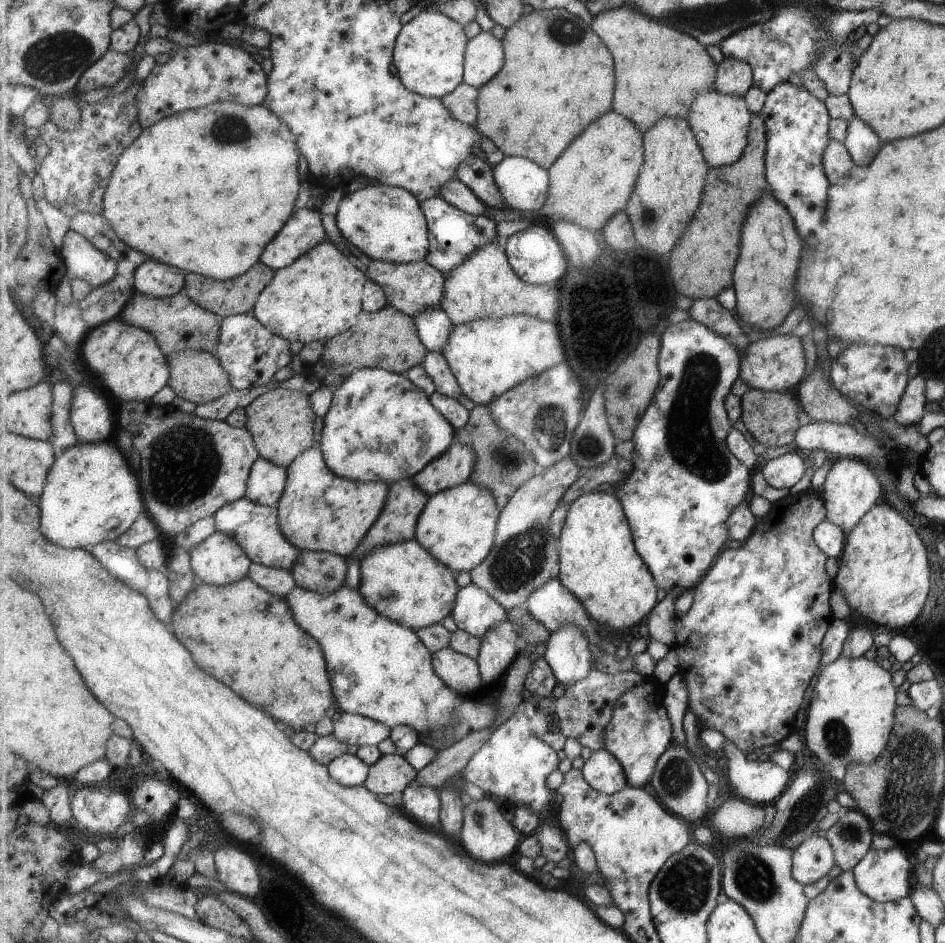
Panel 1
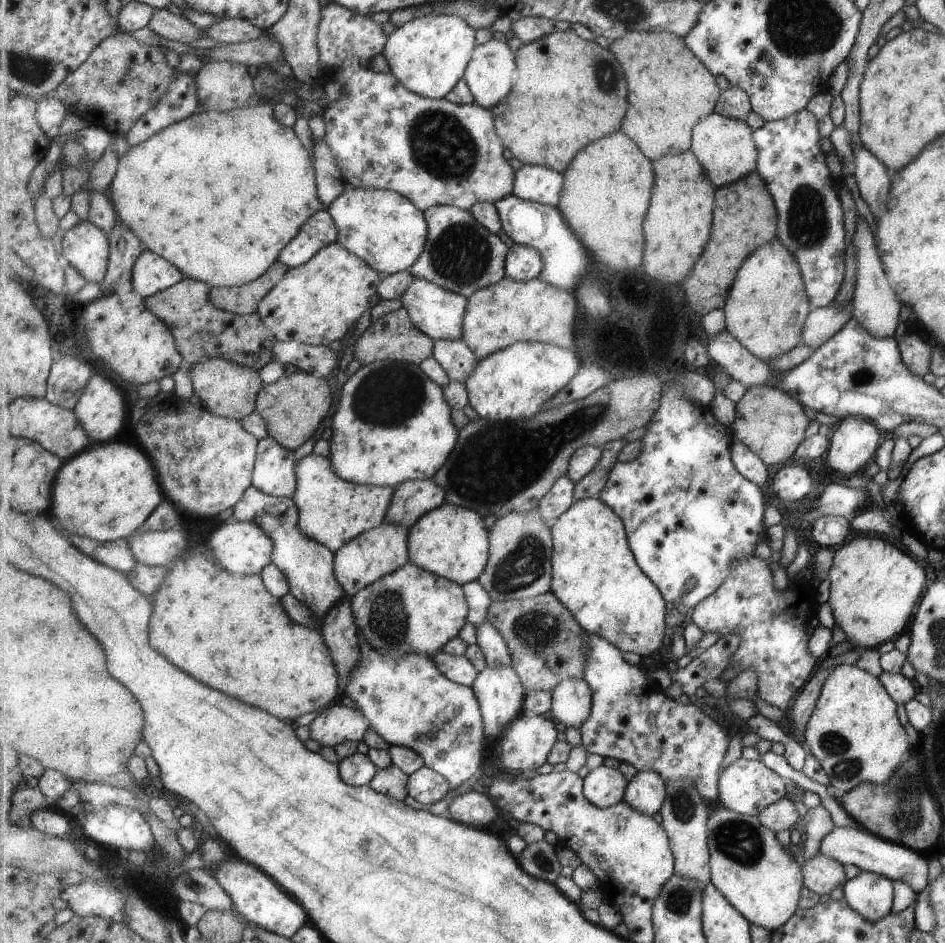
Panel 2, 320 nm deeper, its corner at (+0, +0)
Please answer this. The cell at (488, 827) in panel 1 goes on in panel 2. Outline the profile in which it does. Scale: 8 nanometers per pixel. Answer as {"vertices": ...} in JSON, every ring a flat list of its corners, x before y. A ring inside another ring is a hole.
{"vertices":[[470,791,460,794,449,805,447,815,460,823,485,829,499,814,500,810,490,796]]}

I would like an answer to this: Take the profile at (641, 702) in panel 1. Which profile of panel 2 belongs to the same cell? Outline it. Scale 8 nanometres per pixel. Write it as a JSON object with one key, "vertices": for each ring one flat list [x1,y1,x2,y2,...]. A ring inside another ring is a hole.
{"vertices":[[654,770,638,771,630,780,627,790,627,801,633,808,649,816,661,812,667,800,667,782]]}

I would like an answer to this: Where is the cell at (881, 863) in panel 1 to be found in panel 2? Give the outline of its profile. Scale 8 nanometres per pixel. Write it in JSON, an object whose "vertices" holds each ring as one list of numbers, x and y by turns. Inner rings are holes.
{"vertices":[[861,871,842,889,847,906,865,920,878,921,893,910,893,882,879,873]]}

